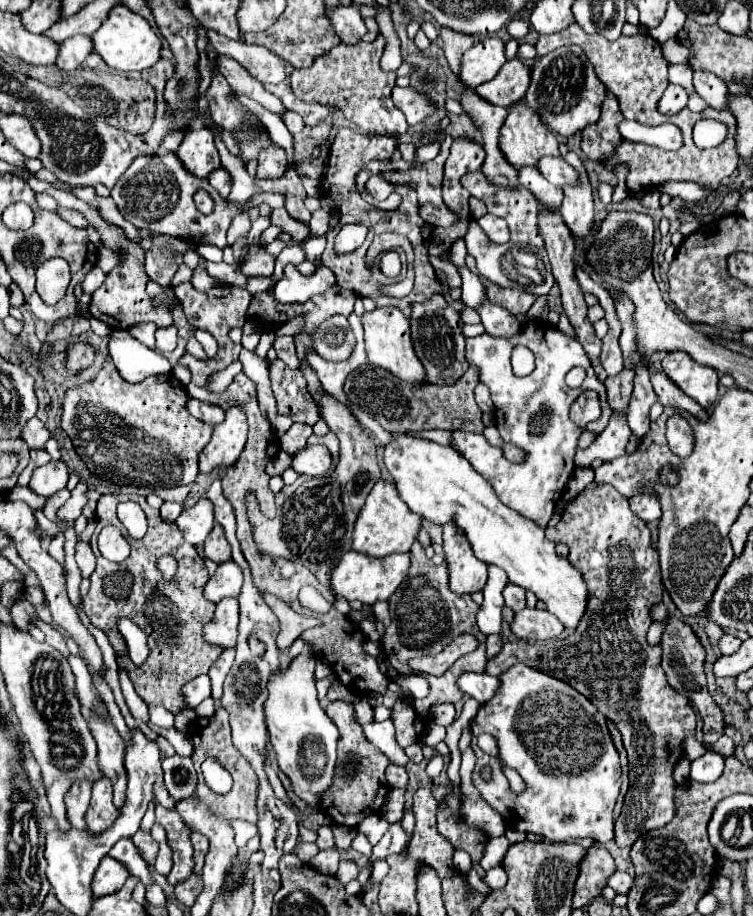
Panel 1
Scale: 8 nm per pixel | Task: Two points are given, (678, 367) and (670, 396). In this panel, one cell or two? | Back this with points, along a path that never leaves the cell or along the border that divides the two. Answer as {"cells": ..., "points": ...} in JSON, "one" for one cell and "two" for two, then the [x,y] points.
{"cells":"two","points":[[662,371],[670,381],[674,382],[674,385],[678,386],[678,389],[682,390],[682,393],[692,398],[697,404]]}

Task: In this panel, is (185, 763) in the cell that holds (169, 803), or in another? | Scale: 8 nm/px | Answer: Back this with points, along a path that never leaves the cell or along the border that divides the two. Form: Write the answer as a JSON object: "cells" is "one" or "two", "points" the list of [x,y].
{"cells":"two","points":[[163,780],[165,786],[167,787],[167,790],[169,790],[169,794],[177,801]]}

